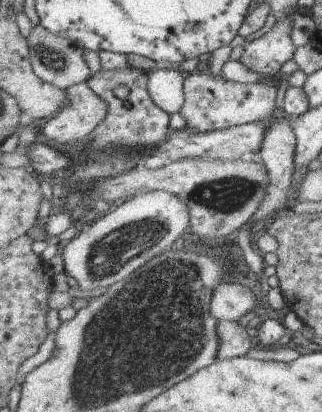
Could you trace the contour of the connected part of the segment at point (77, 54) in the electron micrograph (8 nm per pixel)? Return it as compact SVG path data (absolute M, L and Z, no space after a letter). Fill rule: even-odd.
M45 24L31 25L32 31L26 38L29 43L29 51L31 51L31 65L33 69L40 75L41 79L56 85L62 90L68 90L69 87L79 85L90 81L93 71L89 67L89 63L85 61L85 53L88 52L83 45L66 38L61 34L52 32Z

